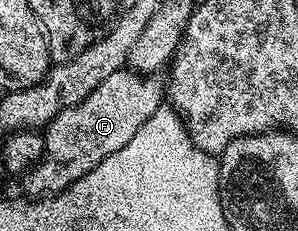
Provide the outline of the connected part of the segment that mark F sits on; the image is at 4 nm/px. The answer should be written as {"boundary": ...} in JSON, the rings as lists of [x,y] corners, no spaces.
{"boundary":[[[122,70],[111,74],[111,78],[103,78],[103,82],[99,82],[99,86],[95,86],[95,90],[91,90],[91,94],[83,98],[83,102],[63,110],[50,124],[45,125],[43,129],[45,154],[25,173],[23,177],[24,195],[29,198],[40,198],[46,194],[61,192],[62,189],[71,186],[76,180],[83,178],[83,174],[95,170],[95,166],[103,162],[103,158],[127,146],[127,142],[131,142],[139,126],[143,126],[143,122],[147,122],[147,118],[151,118],[151,114],[155,114],[155,110],[162,107],[162,104],[163,80],[160,75]]]}

